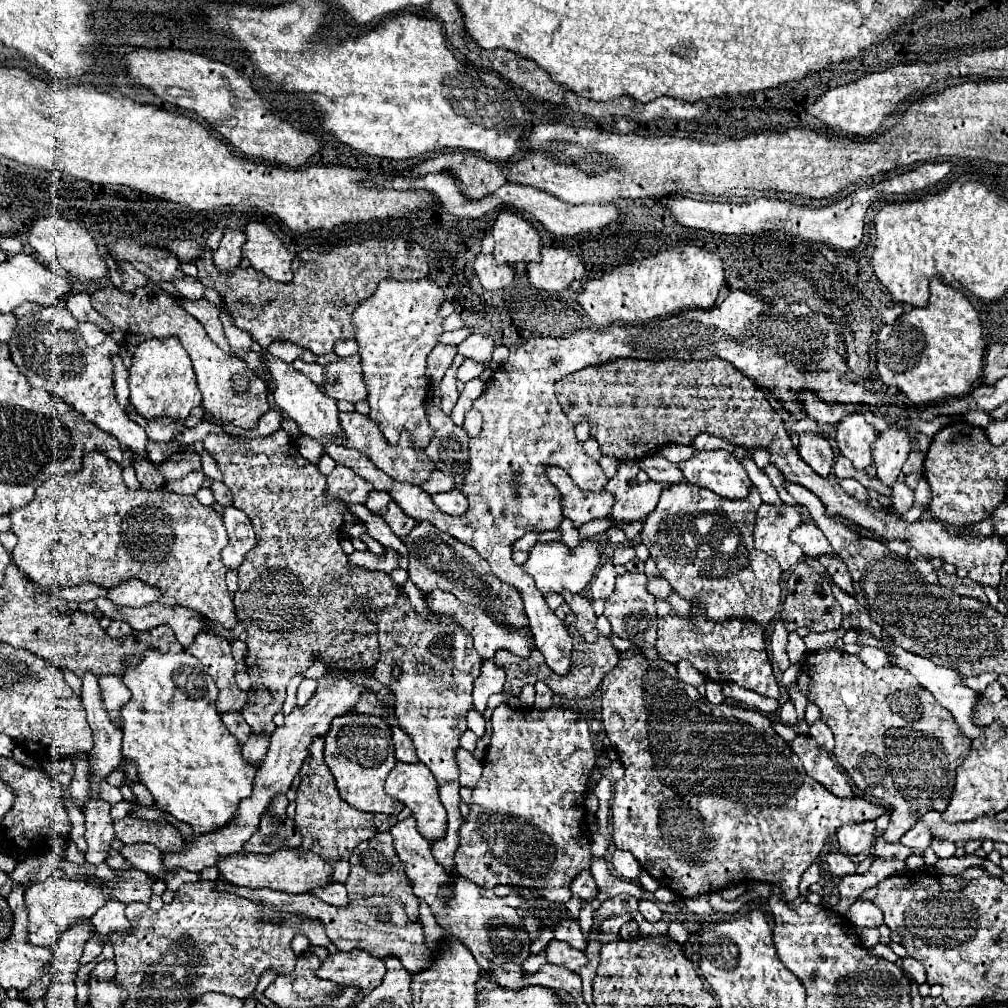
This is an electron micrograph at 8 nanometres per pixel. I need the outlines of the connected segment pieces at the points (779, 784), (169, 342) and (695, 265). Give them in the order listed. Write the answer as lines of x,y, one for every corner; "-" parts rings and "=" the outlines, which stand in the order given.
631,655
627,659
621,659
619,665
607,673
601,681
601,701
603,701
603,725
605,733
619,753
619,761
625,769
623,779
615,781
613,785
613,801
611,801
611,839
617,849
629,851
635,855
635,859
641,863
641,867
651,873
663,887
671,889
679,897
687,899
693,895
701,893
717,893
727,885
733,883
747,883
747,881
763,881
763,883
773,883
781,887
785,901
793,901
799,897
799,881
801,875
807,871
811,863
817,861
819,851
823,849
825,841
839,831
843,825
851,823
861,823
861,821
875,821
883,813
889,811
889,807
883,805
873,805
867,803
865,799
851,797
851,799
841,799
835,797
831,791
827,791
823,785
819,785
815,779
811,779
805,769
801,769
799,757
791,753
789,745
785,743
783,737
779,737
773,727
771,719
767,715
761,715
753,709
743,709
743,707
731,707
731,705
711,705
705,697
699,695
697,687
691,687
683,681
679,681
677,667
665,659
647,659
643,655
=
177,337
167,339
149,339
143,341
133,357
129,375
131,403
139,415
155,419
169,417
173,421
185,421
193,407
201,405
201,393
195,381
195,371
189,359
189,353
177,341
=
687,245
611,267
601,279
587,281
577,301
597,327
611,323
639,325
685,309
711,309
723,283
723,261
707,249

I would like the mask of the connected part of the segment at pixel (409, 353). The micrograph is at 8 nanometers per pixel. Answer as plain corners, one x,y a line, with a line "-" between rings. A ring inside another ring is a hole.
427,277
419,281
387,279
381,281
375,295
365,299
351,315
369,393
369,419
379,425
383,437
391,445
399,441
401,431
411,433
415,449
425,449
435,437
425,413
425,403
431,397
431,383
425,377
425,367
429,353
439,345
443,335
441,317
437,315
443,301
443,289

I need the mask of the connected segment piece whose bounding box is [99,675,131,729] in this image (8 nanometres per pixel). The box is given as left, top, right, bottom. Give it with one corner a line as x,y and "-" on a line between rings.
101,675
99,677
99,689
101,689
101,699
103,699
103,709
107,711
111,723
119,727
119,711
123,709
123,705
127,705
127,701
131,699
131,691
127,689
127,685
115,677
115,675

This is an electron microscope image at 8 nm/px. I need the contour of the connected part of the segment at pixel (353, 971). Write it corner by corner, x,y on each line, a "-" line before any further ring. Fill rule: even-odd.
355,949
355,953
337,951
335,955
329,955
317,969
317,977
335,981
339,985
353,985
363,991
371,991
381,985
385,971
387,969
383,961

